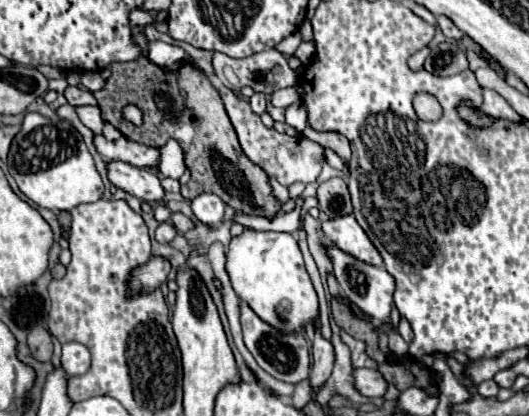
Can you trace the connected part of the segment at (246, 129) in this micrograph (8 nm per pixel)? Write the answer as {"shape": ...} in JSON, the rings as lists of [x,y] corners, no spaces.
{"shape":[[[219,83],[219,93],[221,99],[225,103],[227,115],[231,119],[231,123],[235,125],[235,133],[239,139],[239,145],[243,149],[243,153],[257,163],[269,177],[275,177],[281,185],[289,187],[297,181],[301,183],[313,183],[317,181],[319,173],[321,173],[321,165],[323,165],[323,147],[319,143],[313,143],[305,137],[291,137],[285,133],[277,133],[275,129],[269,129],[261,123],[261,119],[253,113],[253,109],[249,107],[249,101],[235,95],[231,89],[227,89],[223,83]]]}

